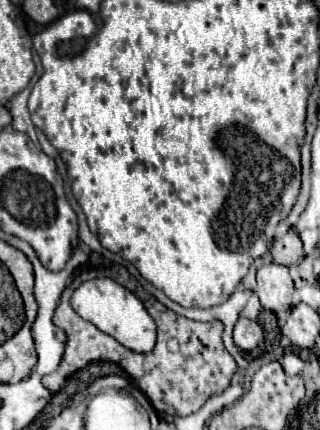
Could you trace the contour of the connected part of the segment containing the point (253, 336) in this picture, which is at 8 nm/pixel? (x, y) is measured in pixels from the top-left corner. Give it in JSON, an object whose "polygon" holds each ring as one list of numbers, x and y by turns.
{"polygon":[[247,318,237,320,233,330,233,342,241,350,253,350,261,340,263,340,263,330,255,320,247,320]]}

